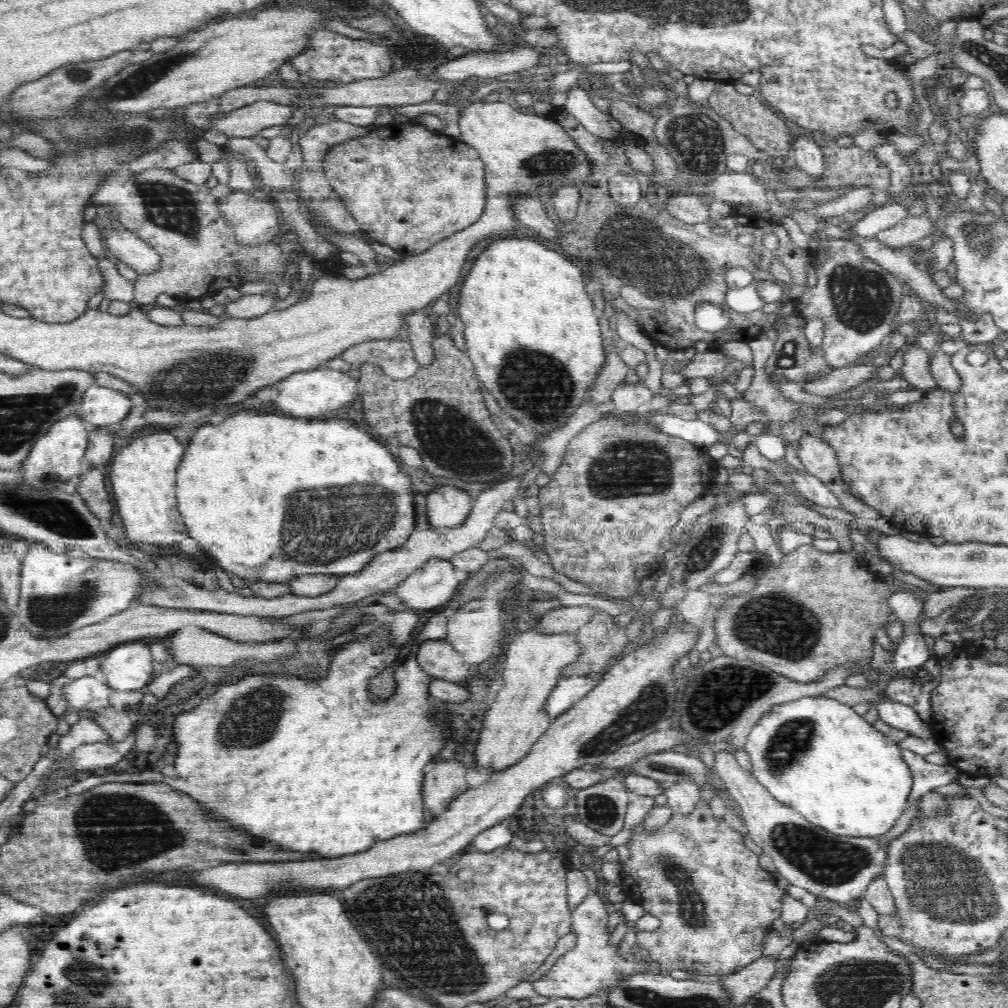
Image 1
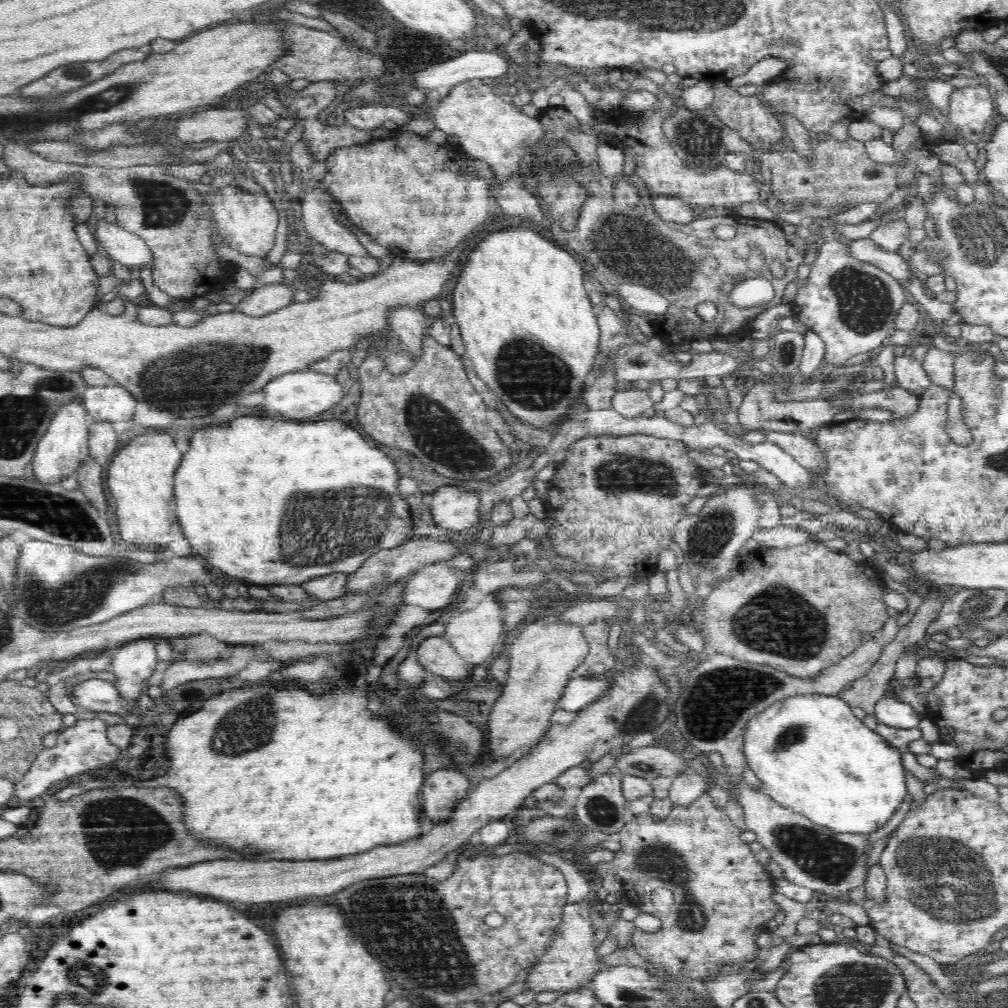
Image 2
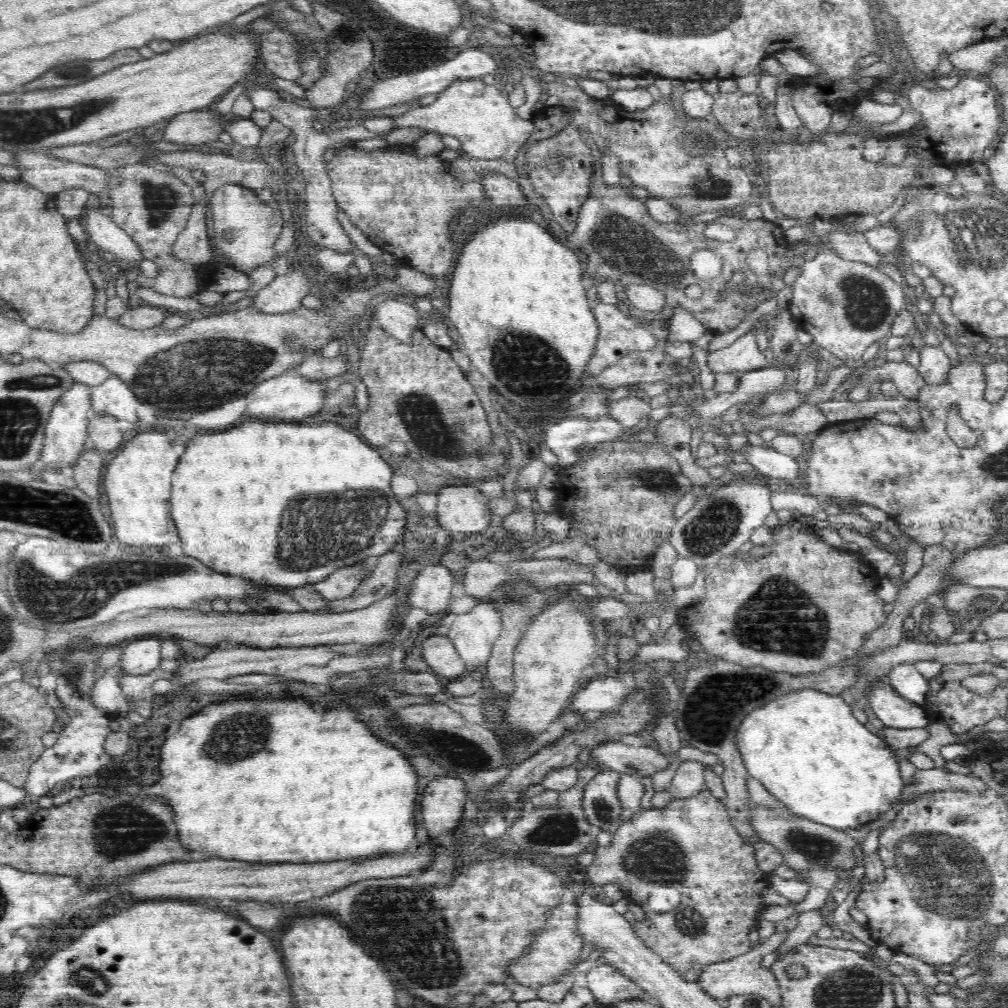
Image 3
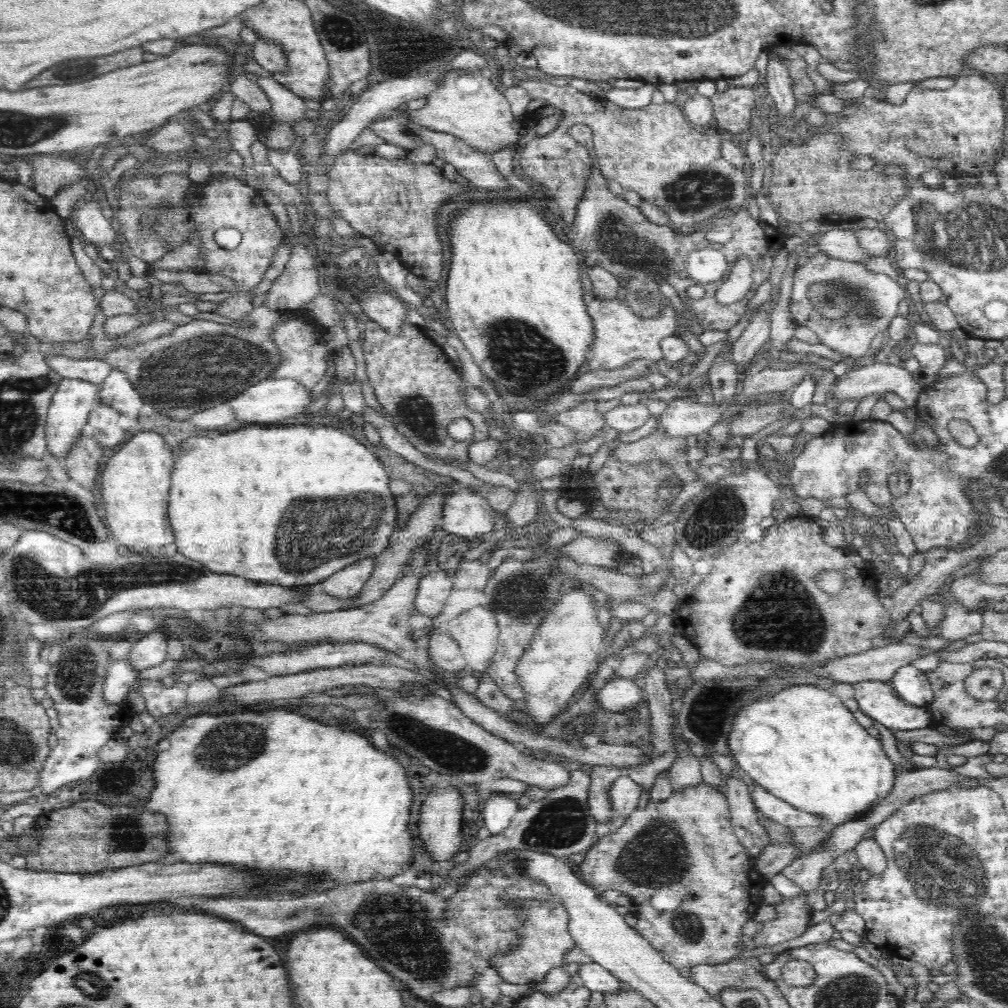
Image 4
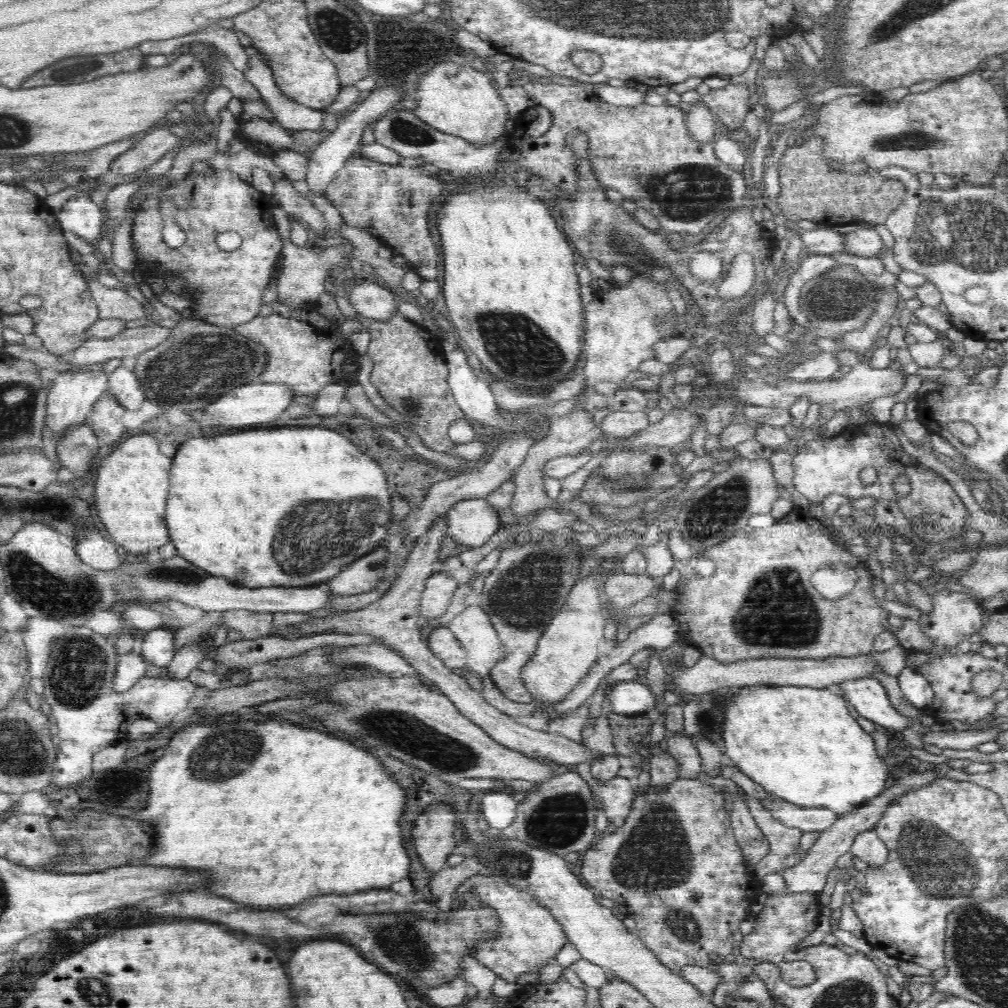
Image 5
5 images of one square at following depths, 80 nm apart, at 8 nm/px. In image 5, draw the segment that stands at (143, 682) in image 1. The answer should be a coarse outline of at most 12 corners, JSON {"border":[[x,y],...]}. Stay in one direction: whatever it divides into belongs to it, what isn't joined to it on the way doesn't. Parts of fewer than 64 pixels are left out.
{"border":[[148,631],[141,648],[144,662],[168,667],[175,633]]}

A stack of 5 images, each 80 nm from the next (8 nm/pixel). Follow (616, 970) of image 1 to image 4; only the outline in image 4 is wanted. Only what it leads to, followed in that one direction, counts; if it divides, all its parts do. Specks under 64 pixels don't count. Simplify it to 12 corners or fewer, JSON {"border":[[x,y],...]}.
{"border":[[559,900],[526,901],[514,949],[493,958],[505,982],[536,984],[576,948]]}

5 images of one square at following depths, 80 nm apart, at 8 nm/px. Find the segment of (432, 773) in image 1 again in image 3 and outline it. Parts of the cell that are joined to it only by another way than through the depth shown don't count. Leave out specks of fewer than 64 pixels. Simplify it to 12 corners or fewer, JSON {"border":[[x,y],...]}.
{"border":[[462,779],[429,782],[421,801],[428,835],[454,831],[467,801]]}

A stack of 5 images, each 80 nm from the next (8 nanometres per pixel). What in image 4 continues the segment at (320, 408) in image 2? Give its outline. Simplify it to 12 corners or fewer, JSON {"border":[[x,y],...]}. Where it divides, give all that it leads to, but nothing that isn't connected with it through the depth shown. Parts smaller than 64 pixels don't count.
{"border":[[268,378],[225,401],[236,424],[304,412],[310,389]]}

